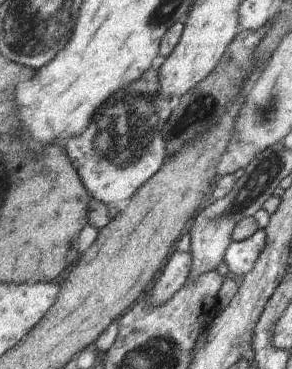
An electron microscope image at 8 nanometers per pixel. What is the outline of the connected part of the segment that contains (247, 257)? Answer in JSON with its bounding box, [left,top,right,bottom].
[224,228,265,275]

